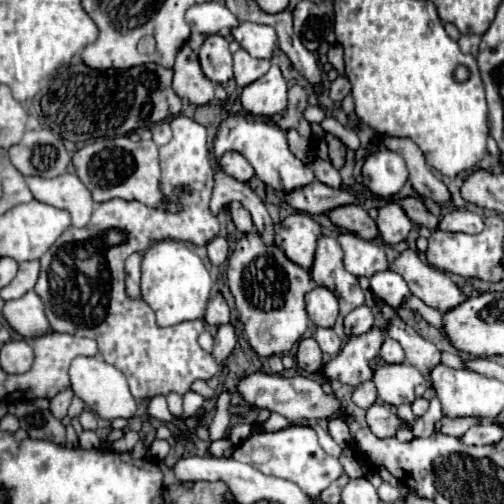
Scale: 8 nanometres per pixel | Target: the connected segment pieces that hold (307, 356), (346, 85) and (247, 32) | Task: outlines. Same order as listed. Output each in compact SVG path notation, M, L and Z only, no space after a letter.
M302 338L300 346L298 346L298 354L296 354L298 366L310 374L314 374L320 368L322 362L322 350L316 344L314 338Z
M338 76L332 86L330 86L330 98L332 100L342 100L346 94L350 94L352 86L350 86L350 80L346 76Z
M242 22L232 30L234 40L254 58L272 60L272 54L278 46L278 36L272 26L262 26L254 22Z

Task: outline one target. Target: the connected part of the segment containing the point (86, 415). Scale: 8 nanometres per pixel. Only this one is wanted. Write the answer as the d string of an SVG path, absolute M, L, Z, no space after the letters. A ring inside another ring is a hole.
M84 410L80 416L78 416L80 424L84 430L96 430L98 426L98 416L92 412L92 410Z

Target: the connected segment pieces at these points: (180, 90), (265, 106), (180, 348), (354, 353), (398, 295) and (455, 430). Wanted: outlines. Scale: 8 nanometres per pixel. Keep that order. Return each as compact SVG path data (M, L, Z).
M186 44L180 48L174 64L174 90L180 98L196 106L214 100L214 84L202 74L196 52Z
M276 64L256 82L242 90L240 102L248 114L254 116L274 116L286 108L286 80Z
M174 116L172 122L172 140L164 146L160 146L160 168L162 168L162 192L170 200L176 200L180 204L180 212L160 212L160 208L148 208L146 204L140 204L138 200L126 202L126 200L108 200L104 204L98 204L88 226L86 228L74 228L70 226L56 244L40 258L40 276L36 282L36 294L44 302L44 312L50 322L50 328L54 332L72 334L72 328L76 328L76 334L94 338L98 342L102 358L116 366L120 372L124 372L130 392L136 400L146 400L152 396L166 396L170 392L186 394L194 380L210 380L218 374L222 368L216 364L214 356L204 352L198 344L198 336L204 330L202 320L190 320L180 322L176 326L160 328L156 324L156 316L152 308L136 298L128 298L124 292L124 260L134 252L144 252L154 242L160 240L182 240L190 242L194 246L204 246L212 238L216 238L220 224L218 218L212 216L208 204L214 188L214 172L208 158L208 130L198 124L196 120L188 116Z
M372 328L370 332L360 336L352 336L340 350L340 354L320 368L322 378L330 382L340 380L350 386L358 386L360 382L370 380L374 376L374 372L370 370L370 362L378 356L384 338L386 332L378 328Z
M392 270L376 272L370 278L370 290L376 296L380 296L386 304L390 304L392 308L400 308L406 302L406 298L410 296L410 288L408 288L406 280Z
M444 416L436 424L436 432L450 434L450 436L462 436L470 426L482 424L482 422L486 422L486 420L478 420L478 418L448 418L448 416Z

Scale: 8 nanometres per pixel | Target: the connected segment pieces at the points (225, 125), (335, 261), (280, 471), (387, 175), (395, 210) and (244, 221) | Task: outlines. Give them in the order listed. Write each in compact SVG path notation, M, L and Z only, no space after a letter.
M242 116L226 118L218 128L218 134L214 140L214 152L216 156L222 156L224 152L240 152L256 170L258 180L262 180L268 188L280 194L288 194L296 188L304 188L314 182L314 174L310 166L306 166L288 150L286 132L272 122L266 124L266 122L256 122L254 118L242 118Z
M322 236L318 240L316 258L314 258L314 266L312 266L312 280L326 288L334 286L334 290L336 290L336 296L340 302L340 316L334 324L334 332L340 338L344 338L344 330L342 330L344 316L364 304L364 292L358 284L358 278L352 276L344 268L342 258L344 258L344 252L336 238Z
M290 426L290 428L284 428L274 434L254 432L246 442L242 442L236 448L232 458L252 464L254 468L258 468L264 474L290 480L290 482L298 484L312 498L316 498L322 490L326 490L344 472L338 458L326 454L320 448L316 432L308 426Z
M378 150L370 154L362 168L364 186L376 196L394 196L408 180L404 158L392 150Z
M398 202L384 204L378 212L376 224L378 224L382 240L390 246L402 242L408 236L408 232L412 230L412 222Z
M232 202L232 204L230 204L230 216L232 216L234 226L236 226L240 232L252 232L252 230L254 230L252 216L250 216L250 212L248 212L240 202Z

